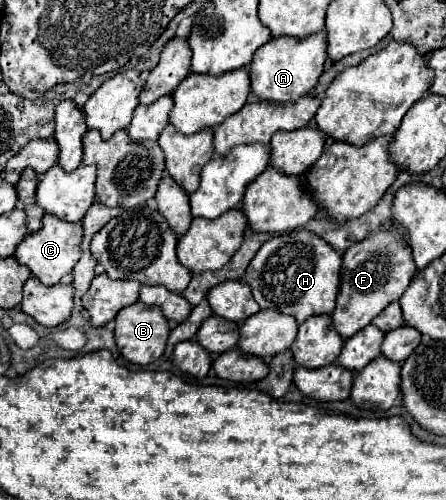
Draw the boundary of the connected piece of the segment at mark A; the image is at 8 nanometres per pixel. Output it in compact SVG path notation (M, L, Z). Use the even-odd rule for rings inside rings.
M325 30L315 32L315 36L307 38L271 38L263 48L259 48L251 60L249 76L251 76L251 92L253 98L273 100L273 102L289 102L307 94L319 80L327 62L327 40Z

